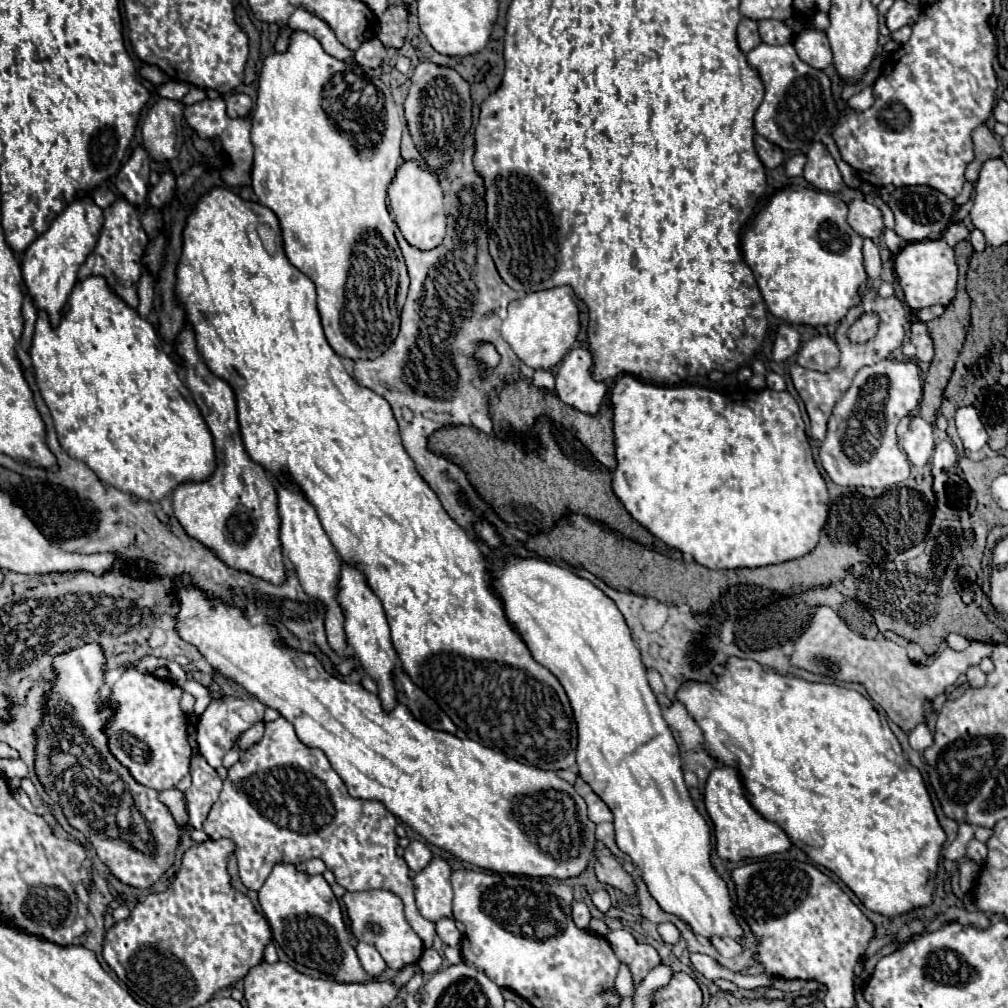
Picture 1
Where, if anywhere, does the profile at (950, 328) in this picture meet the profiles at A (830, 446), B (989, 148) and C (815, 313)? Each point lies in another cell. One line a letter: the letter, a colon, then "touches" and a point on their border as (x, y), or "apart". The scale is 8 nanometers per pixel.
A: touches (921, 391)
B: apart
C: apart

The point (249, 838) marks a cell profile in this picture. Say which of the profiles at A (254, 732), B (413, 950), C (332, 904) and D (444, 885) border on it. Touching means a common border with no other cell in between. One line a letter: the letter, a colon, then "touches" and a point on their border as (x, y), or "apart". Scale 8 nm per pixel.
A: touches (259, 739)
B: touches (403, 908)
C: touches (272, 868)
D: touches (416, 904)

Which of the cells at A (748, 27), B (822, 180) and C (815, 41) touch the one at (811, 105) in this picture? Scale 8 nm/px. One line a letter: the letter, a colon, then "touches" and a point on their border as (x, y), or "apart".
A: touches (754, 48)
B: touches (815, 143)
C: touches (805, 61)

